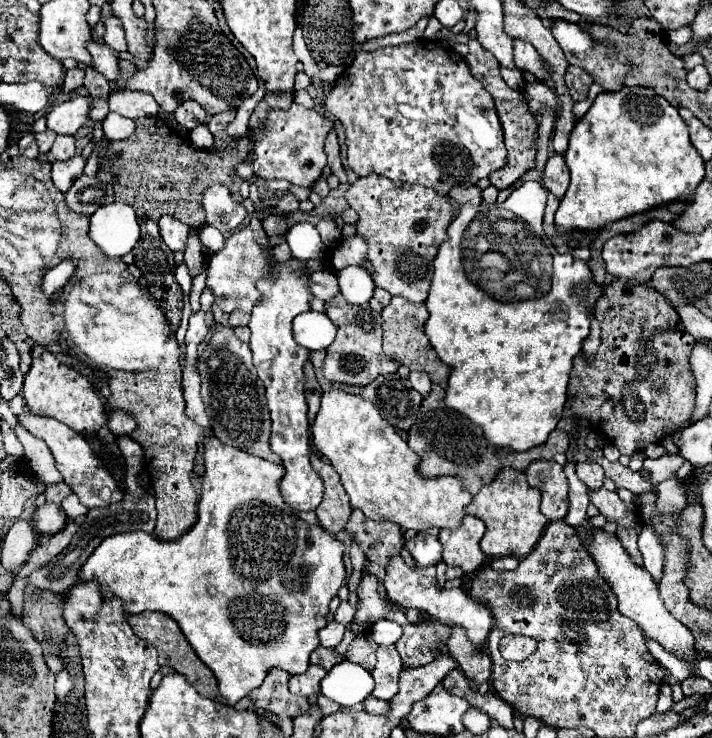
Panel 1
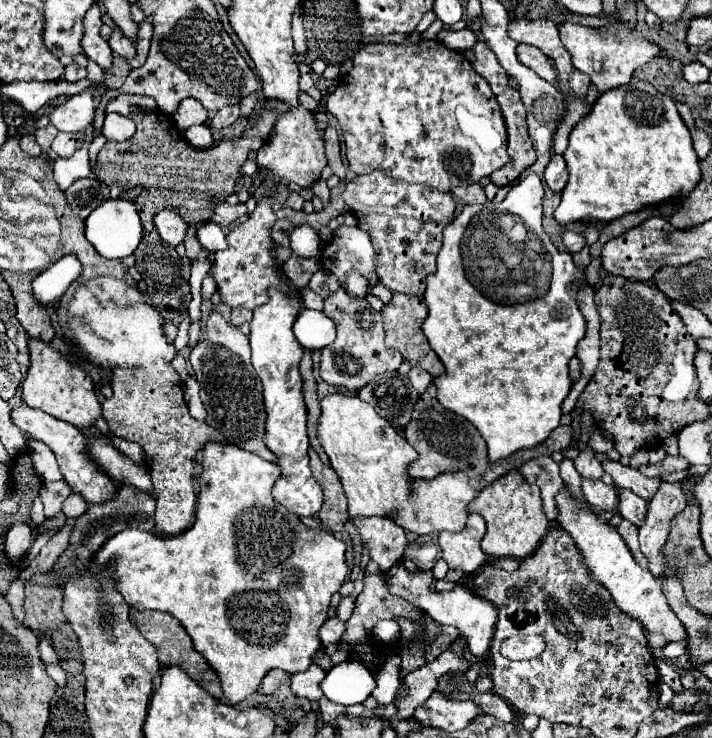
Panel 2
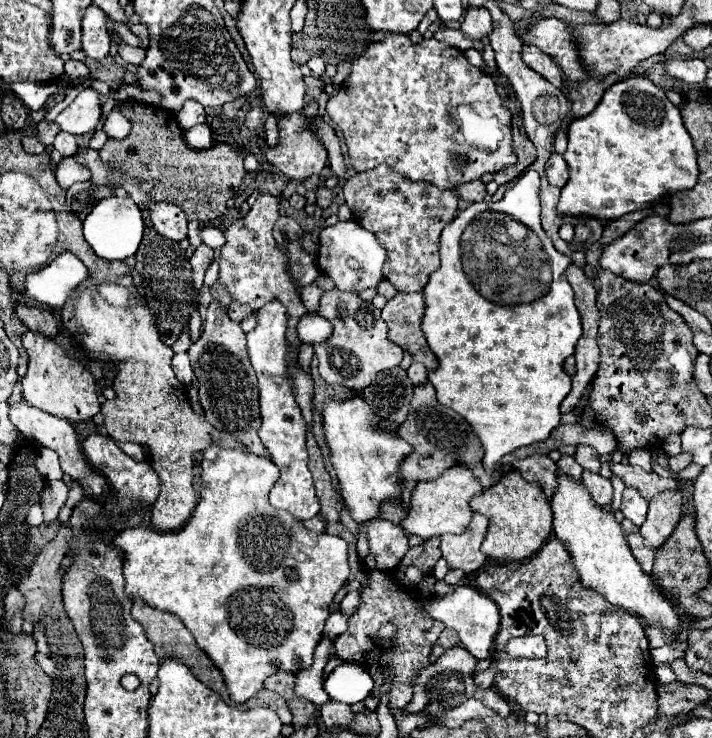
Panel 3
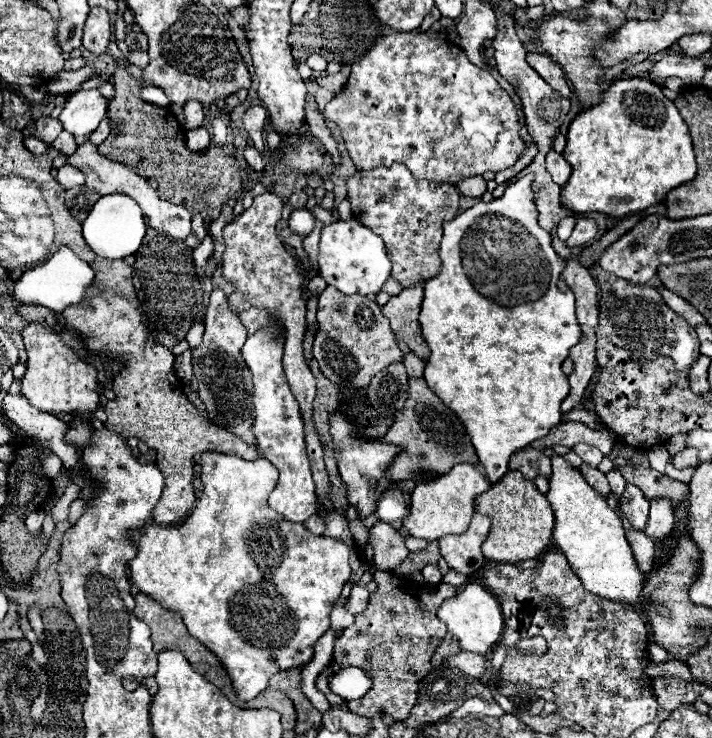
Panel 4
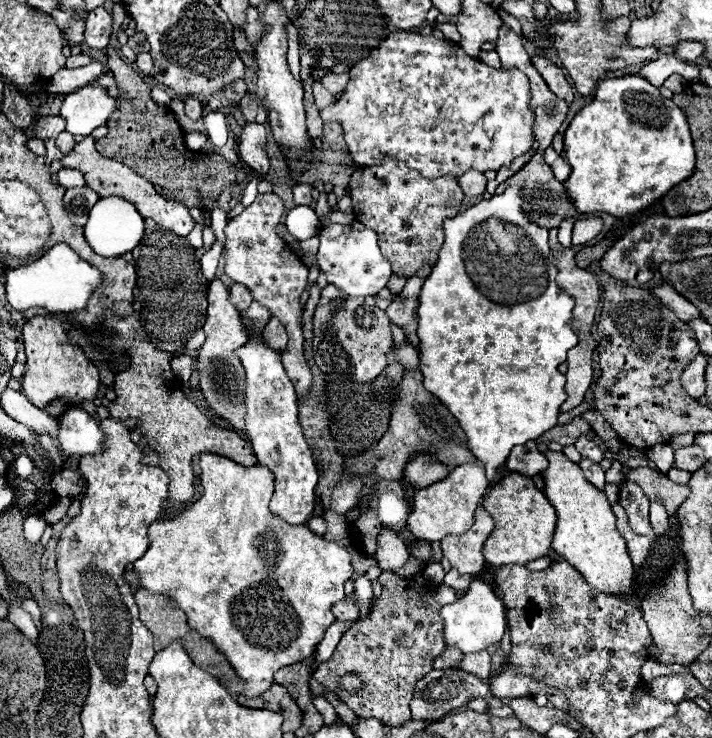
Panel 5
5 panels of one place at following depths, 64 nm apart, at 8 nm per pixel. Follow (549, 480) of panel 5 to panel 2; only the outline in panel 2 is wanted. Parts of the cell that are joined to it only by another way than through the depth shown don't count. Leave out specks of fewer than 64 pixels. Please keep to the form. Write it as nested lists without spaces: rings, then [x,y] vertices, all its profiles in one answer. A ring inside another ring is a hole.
[[[566,488],[556,496],[556,502],[558,502],[558,510],[560,510],[556,524],[574,538],[578,550],[584,556],[586,566],[590,568],[592,580],[604,584],[604,588],[608,588],[612,592],[616,606],[624,614],[628,614],[636,622],[640,622],[648,632],[662,634],[668,644],[686,640],[688,638],[686,628],[682,626],[682,622],[676,618],[676,614],[666,604],[666,598],[662,594],[662,580],[654,578],[648,570],[640,568],[634,562],[626,542],[616,532],[616,528],[600,522],[598,516],[592,514],[588,506],[582,506],[574,496],[570,496]]]

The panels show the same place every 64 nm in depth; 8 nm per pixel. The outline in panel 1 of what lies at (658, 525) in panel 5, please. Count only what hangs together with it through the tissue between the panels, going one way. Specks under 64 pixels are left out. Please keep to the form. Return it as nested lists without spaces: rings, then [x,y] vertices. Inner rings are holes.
[[[676,478],[664,480],[662,484],[656,486],[658,490],[658,510],[662,514],[670,514],[670,512],[678,512],[686,508],[686,496],[684,496],[684,488]],[[642,528],[640,536],[638,536],[638,548],[640,548],[642,558],[644,558],[644,568],[658,582],[662,576],[662,564],[664,564],[662,542],[658,540],[658,536],[650,528]]]

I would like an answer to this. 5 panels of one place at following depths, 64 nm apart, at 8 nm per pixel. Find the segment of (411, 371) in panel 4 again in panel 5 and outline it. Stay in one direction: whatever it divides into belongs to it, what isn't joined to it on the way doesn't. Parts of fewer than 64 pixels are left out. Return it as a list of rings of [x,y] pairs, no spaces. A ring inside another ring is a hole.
[[[406,342],[402,348],[400,346],[396,346],[390,354],[388,354],[388,364],[392,364],[392,362],[400,362],[406,370],[418,370],[420,366],[418,366],[418,352],[410,346],[410,342]]]

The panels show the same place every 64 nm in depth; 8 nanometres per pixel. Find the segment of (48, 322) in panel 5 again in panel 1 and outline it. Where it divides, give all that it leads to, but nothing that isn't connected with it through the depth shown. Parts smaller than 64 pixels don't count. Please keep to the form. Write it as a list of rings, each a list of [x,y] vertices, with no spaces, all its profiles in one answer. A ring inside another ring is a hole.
[[[34,346],[32,350],[32,366],[24,378],[22,396],[32,414],[56,418],[82,436],[90,436],[98,432],[110,420],[110,414],[104,410],[104,404],[92,390],[92,384],[84,376],[80,376],[76,370],[56,360],[56,356],[46,352],[42,346]]]

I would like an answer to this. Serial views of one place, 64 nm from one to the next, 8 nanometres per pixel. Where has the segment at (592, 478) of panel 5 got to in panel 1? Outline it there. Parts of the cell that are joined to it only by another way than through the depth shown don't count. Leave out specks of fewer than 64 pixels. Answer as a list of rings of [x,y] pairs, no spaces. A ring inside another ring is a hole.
[[[600,488],[596,492],[588,492],[588,496],[590,496],[590,502],[606,518],[606,522],[616,522],[618,528],[636,530],[640,534],[640,524],[638,524],[636,516],[632,516],[632,512],[628,512],[628,508],[624,506],[624,502],[618,498],[616,492],[608,492],[608,490]]]

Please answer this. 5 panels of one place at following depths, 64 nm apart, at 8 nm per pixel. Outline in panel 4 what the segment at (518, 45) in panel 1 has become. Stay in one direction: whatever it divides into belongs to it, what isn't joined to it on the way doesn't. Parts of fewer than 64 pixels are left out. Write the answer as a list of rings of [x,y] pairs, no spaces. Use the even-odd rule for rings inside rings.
[[[528,52],[528,54],[526,54],[526,60],[528,60],[528,64],[530,64],[556,92],[560,92],[562,96],[570,98],[570,88],[568,88],[568,82],[566,82],[566,78],[564,78],[564,72],[562,72],[562,68],[560,68],[548,54]]]

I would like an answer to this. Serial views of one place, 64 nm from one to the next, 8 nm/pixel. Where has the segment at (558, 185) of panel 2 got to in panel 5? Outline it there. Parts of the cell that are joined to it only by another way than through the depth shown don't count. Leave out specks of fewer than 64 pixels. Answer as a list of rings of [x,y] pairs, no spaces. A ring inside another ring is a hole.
[[[552,148],[546,150],[546,164],[552,168],[552,174],[558,182],[566,182],[566,178],[570,176],[570,164]]]

